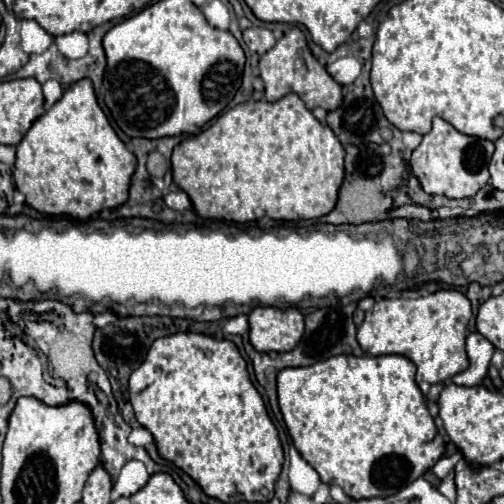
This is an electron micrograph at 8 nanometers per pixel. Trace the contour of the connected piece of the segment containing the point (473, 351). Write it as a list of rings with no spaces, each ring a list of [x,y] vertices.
[[[478,331],[470,333],[466,337],[466,353],[470,359],[470,367],[462,373],[458,373],[456,377],[452,377],[452,381],[456,385],[466,385],[466,387],[474,387],[474,385],[482,385],[486,373],[488,373],[488,365],[490,359],[494,355],[496,347],[484,339]]]

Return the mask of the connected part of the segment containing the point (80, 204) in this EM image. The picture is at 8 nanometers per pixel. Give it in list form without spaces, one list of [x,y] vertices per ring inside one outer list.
[[[80,79],[72,83],[64,95],[32,123],[32,129],[24,135],[20,145],[16,145],[14,163],[14,183],[20,193],[26,195],[26,203],[46,215],[68,215],[74,219],[88,219],[102,209],[120,207],[128,199],[130,179],[136,169],[136,157],[120,141],[112,125],[108,123],[104,111],[100,109],[92,81]]]

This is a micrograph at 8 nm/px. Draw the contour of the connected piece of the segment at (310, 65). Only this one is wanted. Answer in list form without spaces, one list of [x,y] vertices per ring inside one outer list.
[[[292,27],[288,33],[284,33],[284,37],[278,39],[278,43],[260,57],[258,67],[266,87],[266,101],[278,101],[288,93],[296,93],[308,109],[324,107],[326,111],[336,109],[342,101],[342,87],[328,75],[324,65],[314,59],[300,27]]]

